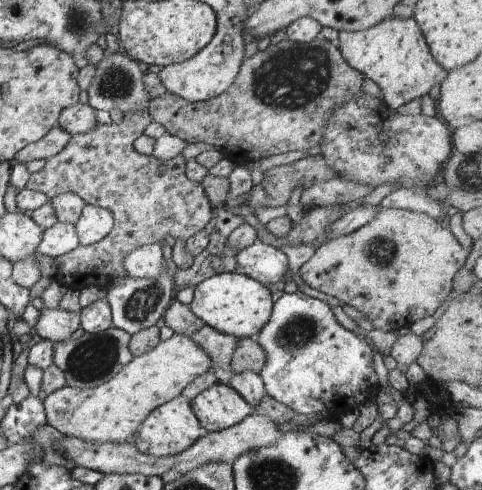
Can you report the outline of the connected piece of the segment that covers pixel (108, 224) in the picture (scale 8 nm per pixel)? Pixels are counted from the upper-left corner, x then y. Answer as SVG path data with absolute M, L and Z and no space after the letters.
M85 204L75 224L80 245L90 246L104 240L112 232L114 222L109 210Z

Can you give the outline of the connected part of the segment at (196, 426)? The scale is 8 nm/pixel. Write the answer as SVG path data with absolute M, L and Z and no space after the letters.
M181 394L155 408L142 423L141 429L134 437L133 443L138 452L154 458L170 458L188 450L207 431L200 426L198 418L191 407L191 401Z

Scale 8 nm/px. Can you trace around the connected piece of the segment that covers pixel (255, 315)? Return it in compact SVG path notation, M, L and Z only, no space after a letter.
M239 271L218 273L195 286L189 307L196 318L218 332L236 336L255 338L268 324L274 302L270 289L260 281L243 275Z

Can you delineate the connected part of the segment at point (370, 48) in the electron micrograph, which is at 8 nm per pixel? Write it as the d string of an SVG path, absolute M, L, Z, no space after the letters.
M390 16L365 31L339 31L338 47L344 60L353 69L361 72L365 78L377 84L380 96L390 108L399 109L411 100L422 98L424 94L430 92L433 86L441 84L448 76L448 72L434 60L422 31L412 17L394 18Z

